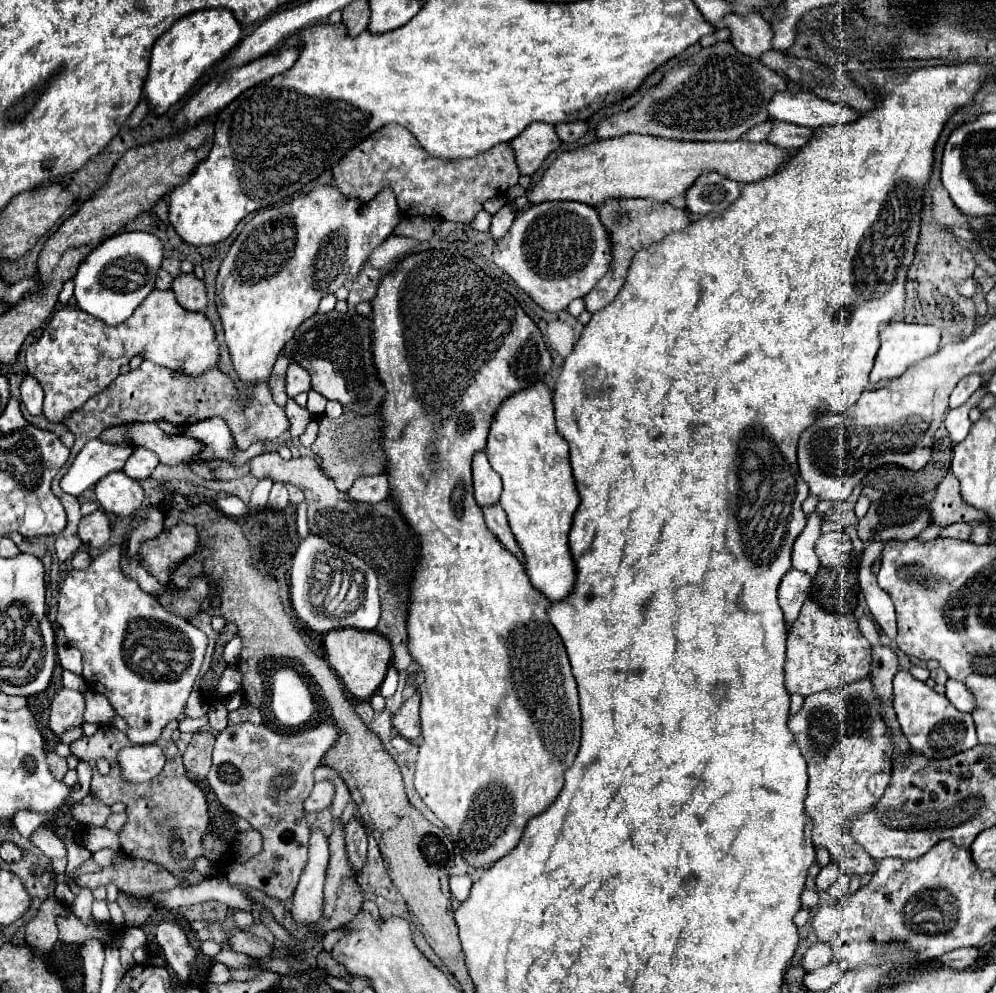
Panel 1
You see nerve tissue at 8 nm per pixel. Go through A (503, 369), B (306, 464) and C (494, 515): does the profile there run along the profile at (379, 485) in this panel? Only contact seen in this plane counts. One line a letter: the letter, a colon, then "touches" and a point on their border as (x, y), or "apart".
A: touches (390, 485)
B: touches (365, 502)
C: apart

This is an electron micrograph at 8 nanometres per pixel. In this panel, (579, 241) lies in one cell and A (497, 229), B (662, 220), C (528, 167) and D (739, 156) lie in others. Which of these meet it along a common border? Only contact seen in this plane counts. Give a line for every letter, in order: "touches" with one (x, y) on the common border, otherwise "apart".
A: touches (508, 230)
B: touches (612, 250)
C: apart
D: touches (565, 200)

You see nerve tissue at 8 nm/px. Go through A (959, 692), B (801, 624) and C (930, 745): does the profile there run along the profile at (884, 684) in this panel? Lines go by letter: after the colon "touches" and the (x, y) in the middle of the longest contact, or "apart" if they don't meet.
A: apart
B: touches (871, 658)
C: touches (895, 713)

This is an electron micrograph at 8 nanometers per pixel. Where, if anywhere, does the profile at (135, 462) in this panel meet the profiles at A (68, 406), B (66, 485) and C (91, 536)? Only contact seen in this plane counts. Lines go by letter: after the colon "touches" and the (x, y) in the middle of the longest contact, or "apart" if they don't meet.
A: apart
B: touches (127, 458)
C: apart

